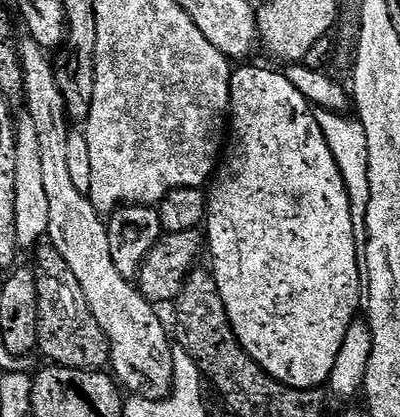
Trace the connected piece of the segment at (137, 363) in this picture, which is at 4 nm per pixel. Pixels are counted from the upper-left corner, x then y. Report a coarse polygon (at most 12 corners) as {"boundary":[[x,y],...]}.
{"boundary":[[19,44],[49,244],[80,282],[127,394],[161,401],[174,353],[159,310],[116,271],[103,214],[68,168],[51,54]]}

